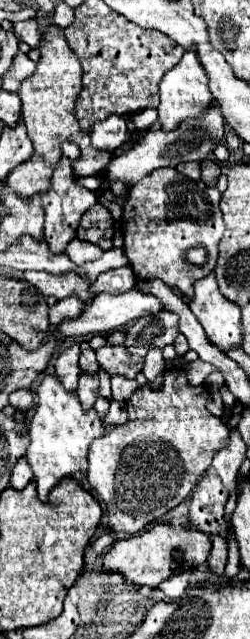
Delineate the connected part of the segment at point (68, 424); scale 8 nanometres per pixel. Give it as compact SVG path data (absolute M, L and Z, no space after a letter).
M46 375L42 379L36 395L38 395L38 407L28 425L30 445L28 445L26 461L34 471L38 497L46 503L50 489L56 487L62 479L82 477L80 459L86 459L92 441L102 437L102 421L94 409L84 411L76 393L64 391L62 383L54 375Z

